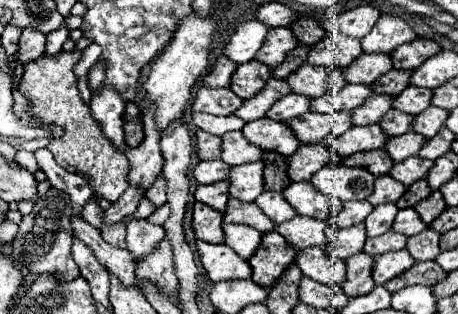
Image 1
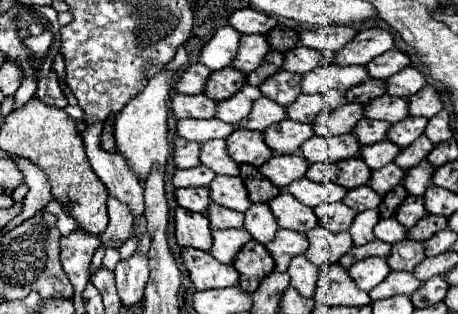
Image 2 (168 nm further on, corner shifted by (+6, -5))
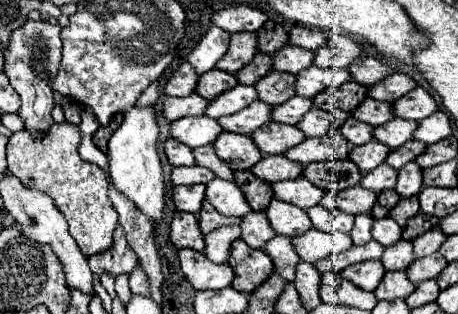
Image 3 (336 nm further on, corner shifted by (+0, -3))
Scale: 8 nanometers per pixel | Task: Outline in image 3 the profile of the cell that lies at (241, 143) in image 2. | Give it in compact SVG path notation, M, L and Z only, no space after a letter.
M220 133L216 141L212 143L216 149L216 155L226 161L234 171L238 169L250 169L256 161L262 159L260 151L256 149L254 141L248 135L234 135L234 133Z

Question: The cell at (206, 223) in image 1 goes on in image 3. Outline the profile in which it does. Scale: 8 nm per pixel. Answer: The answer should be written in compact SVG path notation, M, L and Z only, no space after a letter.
M176 211L172 225L170 225L170 241L178 249L194 249L194 251L204 251L204 235L198 229L198 221L192 213Z

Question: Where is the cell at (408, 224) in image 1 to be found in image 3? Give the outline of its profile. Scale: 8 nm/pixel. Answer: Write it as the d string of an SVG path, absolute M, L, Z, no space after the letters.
M384 217L380 221L374 221L372 239L378 241L380 245L388 247L388 245L394 245L400 239L400 231L402 229L396 225L396 221L392 221L390 217Z

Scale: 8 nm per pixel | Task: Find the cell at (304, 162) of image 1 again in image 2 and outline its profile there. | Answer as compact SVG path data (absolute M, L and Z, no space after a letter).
M274 155L260 167L260 173L264 173L278 189L282 189L288 187L292 181L302 179L308 167L310 163L302 155Z

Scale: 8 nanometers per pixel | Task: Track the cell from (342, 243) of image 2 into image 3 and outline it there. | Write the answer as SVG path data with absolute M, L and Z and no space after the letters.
M310 229L304 235L292 239L296 253L306 263L316 263L324 257L348 251L352 247L352 239L346 233L320 233L318 229Z

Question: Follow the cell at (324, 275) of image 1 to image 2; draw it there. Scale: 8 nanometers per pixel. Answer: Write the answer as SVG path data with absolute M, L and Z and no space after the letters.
M298 255L290 263L290 285L304 297L314 297L316 281L318 281L318 267L308 261L304 255Z

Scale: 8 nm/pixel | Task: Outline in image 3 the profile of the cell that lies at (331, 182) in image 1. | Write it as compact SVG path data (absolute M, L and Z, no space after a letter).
M298 177L298 179L292 179L292 181L274 183L272 191L274 191L276 199L292 203L292 205L296 205L300 209L308 209L308 207L318 205L322 195L324 195L322 189L310 185L310 181L304 179L304 177Z

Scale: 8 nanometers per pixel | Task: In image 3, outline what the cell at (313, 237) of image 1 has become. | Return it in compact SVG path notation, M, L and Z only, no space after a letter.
M274 237L272 241L268 241L264 245L264 253L272 259L274 263L274 271L286 281L292 283L294 281L294 269L300 263L300 257L292 245L290 237Z

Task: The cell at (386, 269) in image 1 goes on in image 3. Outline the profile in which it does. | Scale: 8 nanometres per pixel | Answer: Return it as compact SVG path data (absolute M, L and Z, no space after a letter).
M364 261L342 269L338 275L346 281L352 281L364 291L374 291L384 277L384 267L380 265L380 261Z

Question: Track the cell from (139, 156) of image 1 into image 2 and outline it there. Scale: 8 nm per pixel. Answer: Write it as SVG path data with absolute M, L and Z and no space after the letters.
M108 197L108 215L110 223L102 233L102 243L108 239L126 241L134 233L134 213L130 207L116 197Z

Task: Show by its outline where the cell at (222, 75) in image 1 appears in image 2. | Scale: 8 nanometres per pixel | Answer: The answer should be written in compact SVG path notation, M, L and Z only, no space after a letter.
M196 63L192 65L190 69L186 69L180 77L180 81L176 83L176 91L178 93L186 93L186 95L198 95L198 93L204 93L204 87L206 87L206 81L208 77L212 75L212 71L208 67L204 67L202 63Z

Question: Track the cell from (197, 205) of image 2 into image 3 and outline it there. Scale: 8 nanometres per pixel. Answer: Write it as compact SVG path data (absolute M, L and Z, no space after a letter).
M190 185L190 187L174 187L174 203L178 211L186 211L196 215L200 211L200 205L204 201L206 185Z

